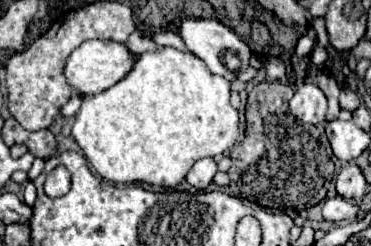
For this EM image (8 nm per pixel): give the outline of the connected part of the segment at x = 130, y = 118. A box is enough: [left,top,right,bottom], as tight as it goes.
[73,48,239,188]

